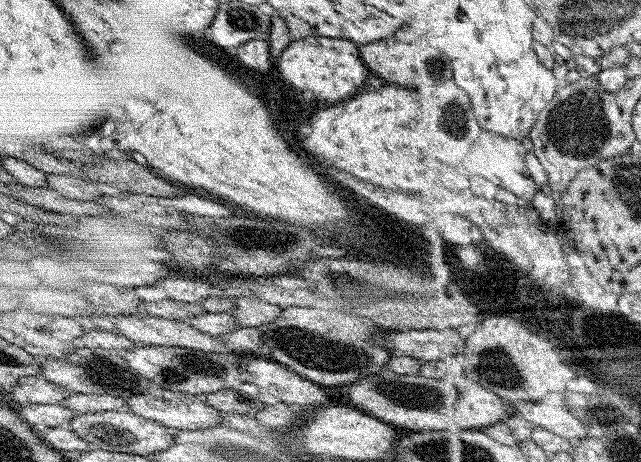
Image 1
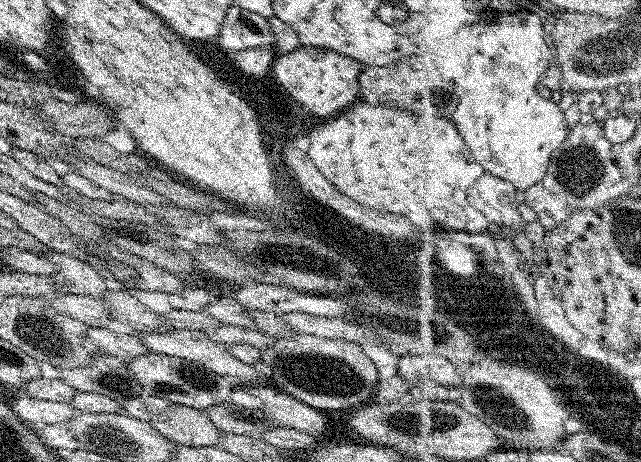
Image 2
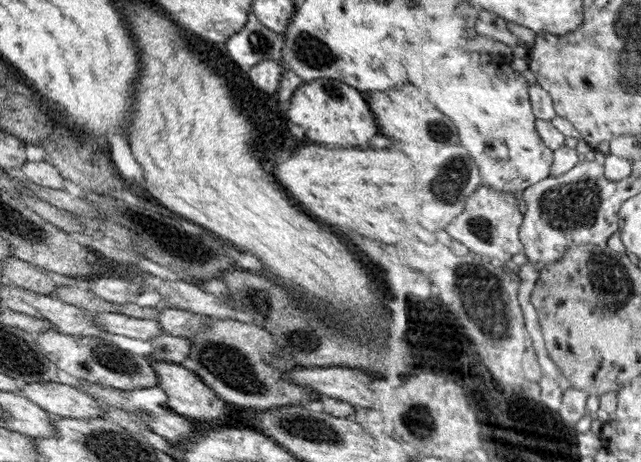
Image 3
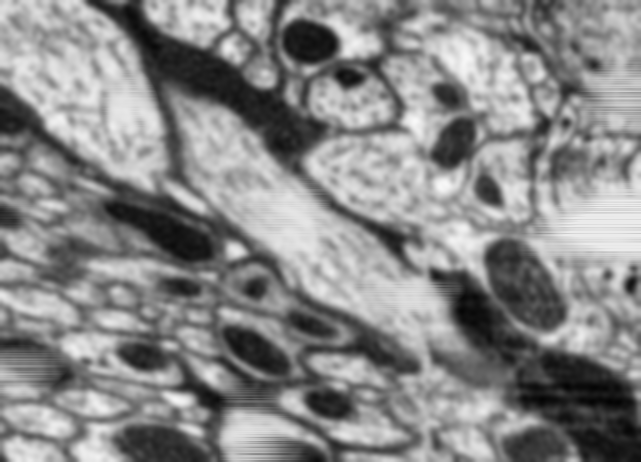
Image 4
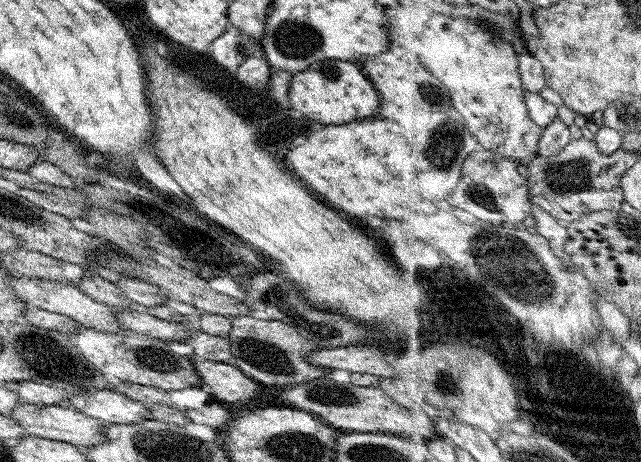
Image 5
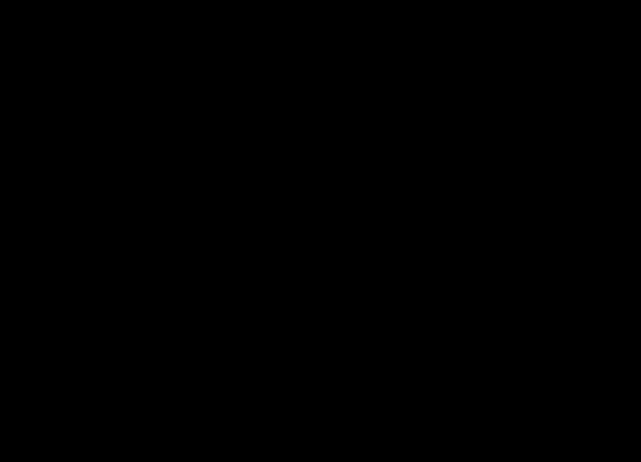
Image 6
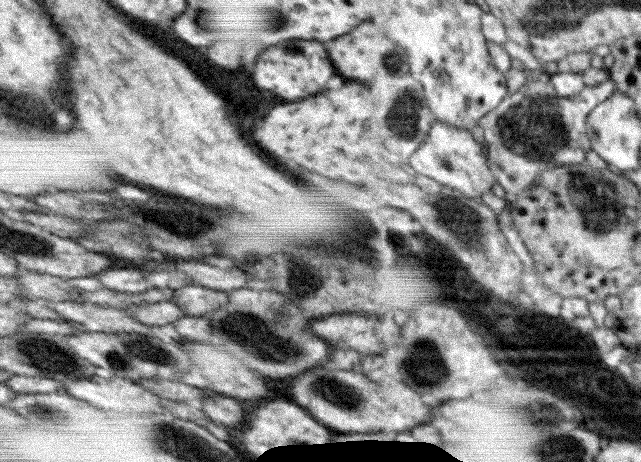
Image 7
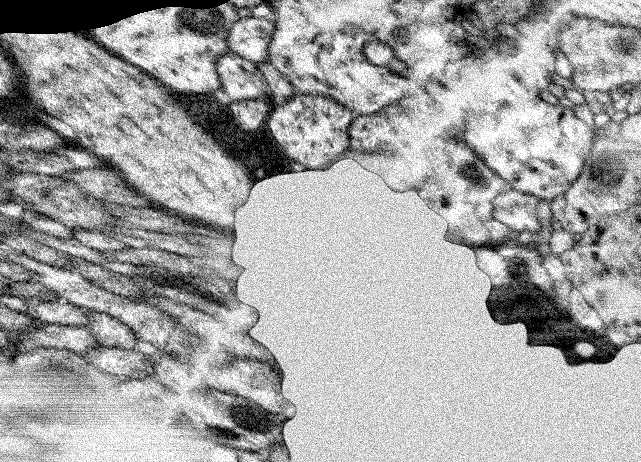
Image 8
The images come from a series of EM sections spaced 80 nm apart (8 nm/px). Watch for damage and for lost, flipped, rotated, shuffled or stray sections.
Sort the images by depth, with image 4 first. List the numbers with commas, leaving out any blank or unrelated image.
4, 5, 3, 7, 1, 2, 8

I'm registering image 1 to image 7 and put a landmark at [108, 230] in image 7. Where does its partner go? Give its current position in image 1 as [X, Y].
[155, 236]

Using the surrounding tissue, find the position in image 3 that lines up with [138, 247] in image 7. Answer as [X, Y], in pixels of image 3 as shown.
[147, 261]

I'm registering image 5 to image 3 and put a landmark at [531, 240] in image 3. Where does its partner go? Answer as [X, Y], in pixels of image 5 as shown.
[540, 208]

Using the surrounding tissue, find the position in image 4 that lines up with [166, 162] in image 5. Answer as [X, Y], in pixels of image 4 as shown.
[170, 166]

